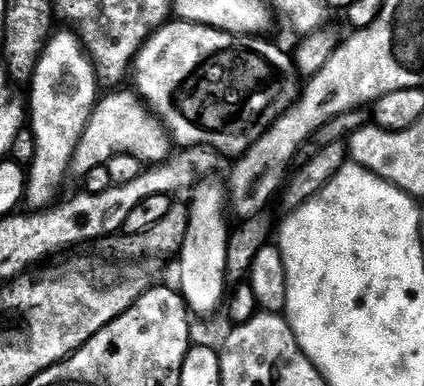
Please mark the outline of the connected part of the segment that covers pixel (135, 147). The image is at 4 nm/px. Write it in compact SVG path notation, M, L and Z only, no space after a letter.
M114 90L111 96L103 95L94 106L94 110L87 122L87 126L82 136L75 146L73 156L72 172L78 178L83 178L89 174L93 167L105 165L114 156L131 156L142 161L143 165L155 166L162 164L163 161L170 159L172 155L172 137L166 131L165 124L152 111L151 105L137 91L118 92L122 90Z

